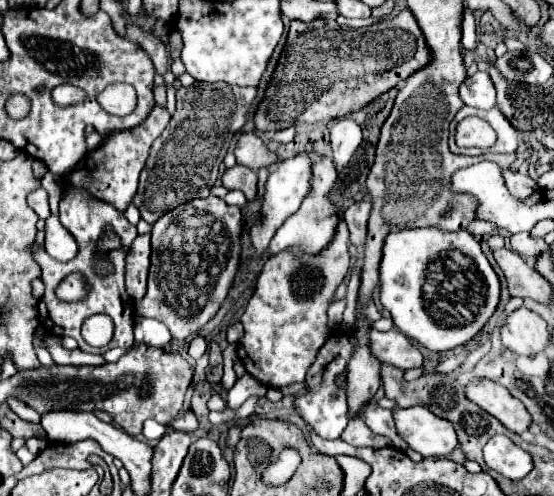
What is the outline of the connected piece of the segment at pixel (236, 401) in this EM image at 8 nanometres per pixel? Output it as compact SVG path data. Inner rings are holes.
M245 374L227 392L227 406L229 408L239 408L247 398L251 398L251 396L265 396L265 394L267 394L267 388L263 384L259 384L253 376Z

